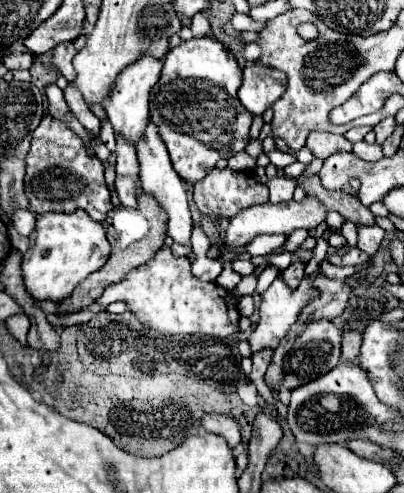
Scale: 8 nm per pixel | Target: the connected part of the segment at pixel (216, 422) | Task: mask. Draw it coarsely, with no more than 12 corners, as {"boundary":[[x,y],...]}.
{"boundary":[[206,413],[200,419],[210,433],[226,437],[234,449],[240,443],[238,423],[222,413]]}

